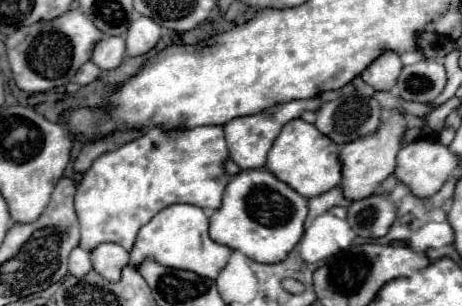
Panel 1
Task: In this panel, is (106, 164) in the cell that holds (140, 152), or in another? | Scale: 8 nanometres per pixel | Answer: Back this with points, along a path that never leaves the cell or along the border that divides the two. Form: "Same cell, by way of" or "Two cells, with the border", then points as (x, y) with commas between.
Same cell, by way of (122, 152)

